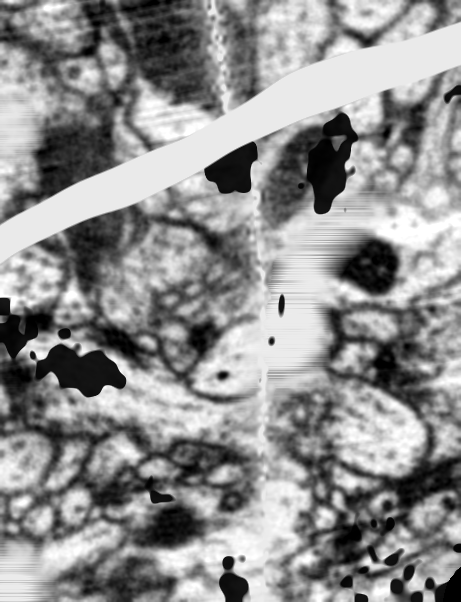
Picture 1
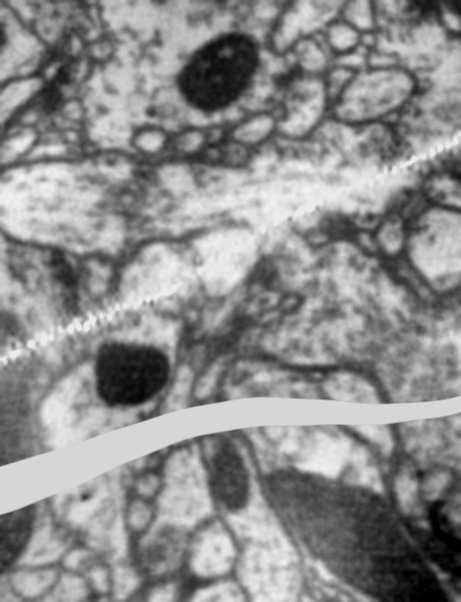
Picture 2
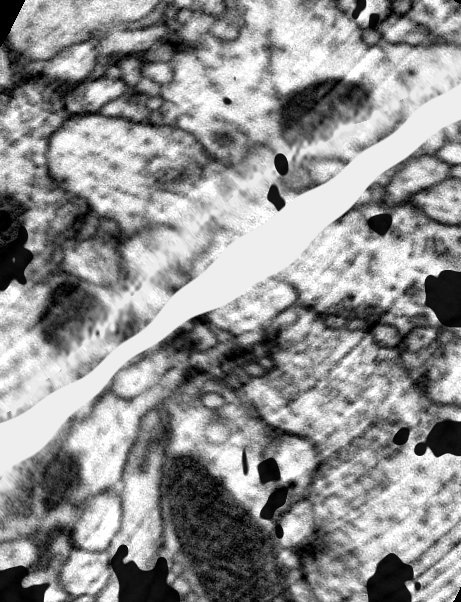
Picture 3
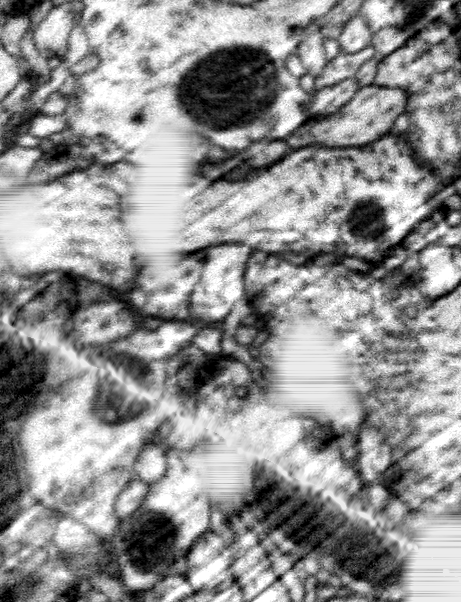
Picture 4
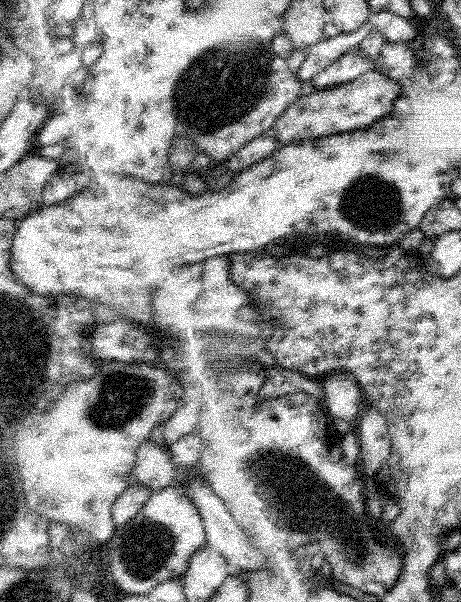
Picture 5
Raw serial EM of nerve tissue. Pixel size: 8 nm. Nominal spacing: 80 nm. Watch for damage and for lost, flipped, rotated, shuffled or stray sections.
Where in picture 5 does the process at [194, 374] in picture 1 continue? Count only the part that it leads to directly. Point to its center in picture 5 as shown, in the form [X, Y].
[216, 310]

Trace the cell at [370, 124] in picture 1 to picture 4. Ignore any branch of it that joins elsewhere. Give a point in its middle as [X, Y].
[209, 561]

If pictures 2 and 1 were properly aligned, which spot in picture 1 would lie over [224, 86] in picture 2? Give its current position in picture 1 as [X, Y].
[167, 512]

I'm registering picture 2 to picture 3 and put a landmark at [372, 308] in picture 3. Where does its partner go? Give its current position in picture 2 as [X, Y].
[341, 216]

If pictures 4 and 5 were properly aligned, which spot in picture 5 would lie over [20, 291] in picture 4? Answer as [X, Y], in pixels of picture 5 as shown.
[34, 308]

